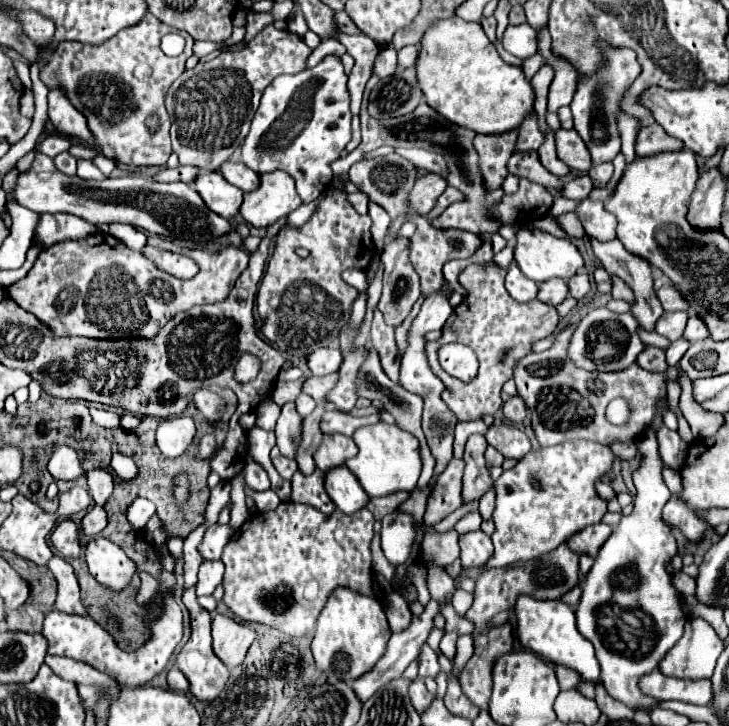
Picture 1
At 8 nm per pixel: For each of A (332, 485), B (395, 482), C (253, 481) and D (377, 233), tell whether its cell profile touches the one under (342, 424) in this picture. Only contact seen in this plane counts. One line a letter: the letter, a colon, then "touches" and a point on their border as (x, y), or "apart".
A: apart
B: touches (365, 425)
C: apart
D: apart

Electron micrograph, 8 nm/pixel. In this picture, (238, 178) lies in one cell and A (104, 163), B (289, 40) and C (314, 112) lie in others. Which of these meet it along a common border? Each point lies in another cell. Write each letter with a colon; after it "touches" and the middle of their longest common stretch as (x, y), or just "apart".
A: apart
B: touches (224, 162)
C: touches (248, 166)

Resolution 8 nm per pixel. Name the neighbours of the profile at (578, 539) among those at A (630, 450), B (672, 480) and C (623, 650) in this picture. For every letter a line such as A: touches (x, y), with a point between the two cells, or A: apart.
A: apart
B: apart
C: touches (604, 543)

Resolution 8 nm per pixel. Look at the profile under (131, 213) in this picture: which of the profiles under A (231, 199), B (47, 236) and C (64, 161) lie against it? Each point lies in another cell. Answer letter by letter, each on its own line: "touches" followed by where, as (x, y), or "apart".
A: touches (208, 207)
B: touches (71, 214)
C: touches (61, 171)

